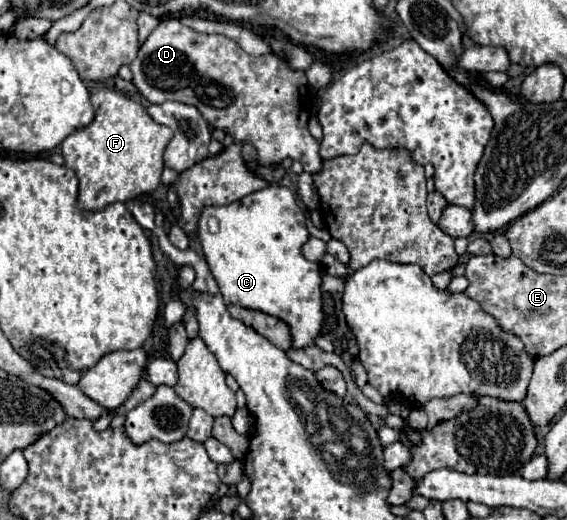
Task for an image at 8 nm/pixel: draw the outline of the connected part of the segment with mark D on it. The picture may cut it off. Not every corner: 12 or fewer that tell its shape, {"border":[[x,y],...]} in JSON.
{"border":[[163,19],[131,63],[261,165],[321,167],[307,77]]}

